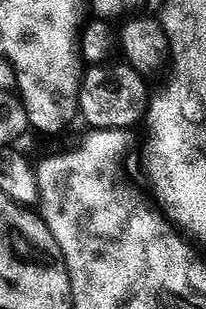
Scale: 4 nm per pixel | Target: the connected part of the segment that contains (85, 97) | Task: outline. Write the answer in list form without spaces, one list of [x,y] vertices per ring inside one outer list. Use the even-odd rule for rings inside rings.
[[[126,63],[112,64],[88,65],[80,78],[78,117],[92,129],[128,129],[145,116],[148,107],[150,92],[146,78]]]

